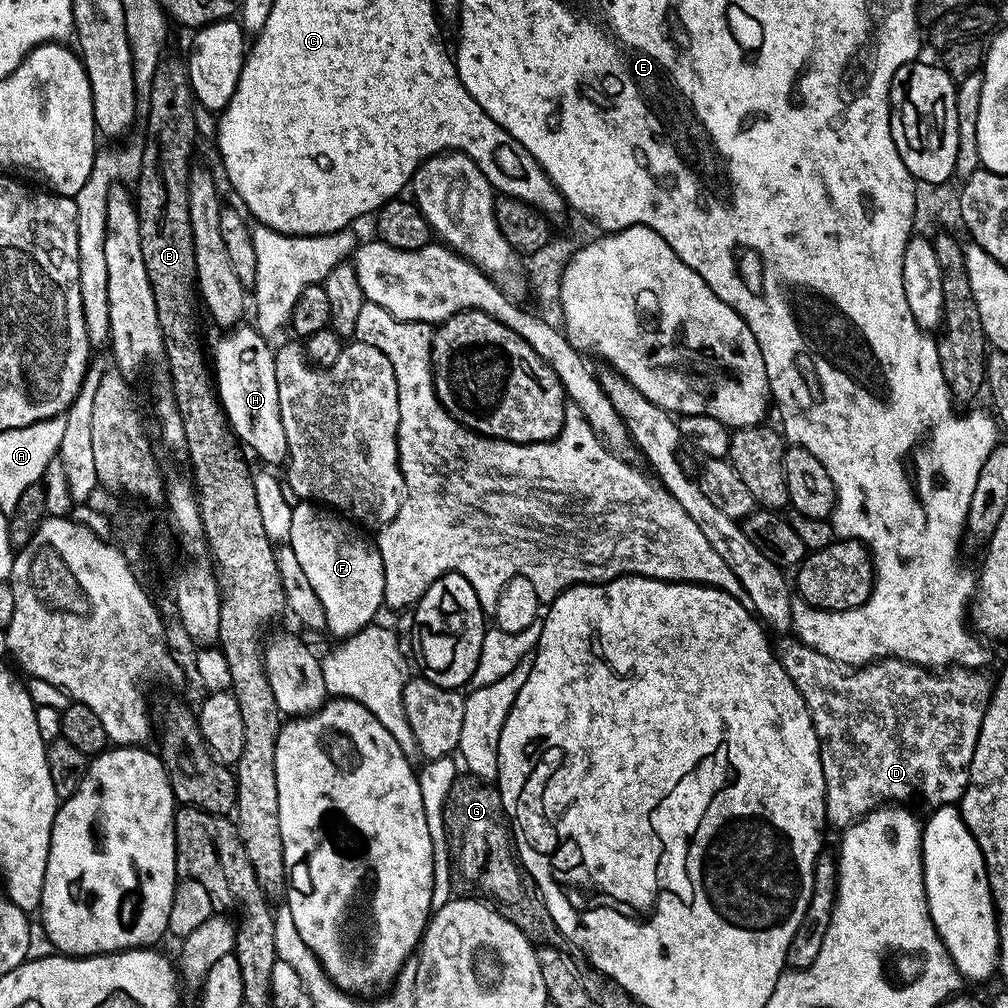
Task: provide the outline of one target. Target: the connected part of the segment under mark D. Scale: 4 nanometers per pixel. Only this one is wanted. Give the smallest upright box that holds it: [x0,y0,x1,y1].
[774,634,994,830]

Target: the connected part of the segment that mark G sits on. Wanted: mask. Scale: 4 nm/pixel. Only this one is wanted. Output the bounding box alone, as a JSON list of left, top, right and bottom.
[444,774,541,920]

